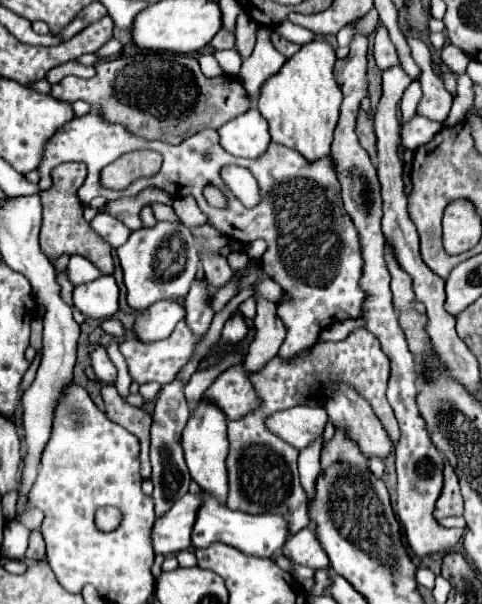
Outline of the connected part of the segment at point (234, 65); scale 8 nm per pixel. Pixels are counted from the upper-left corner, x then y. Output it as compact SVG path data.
M229 49L229 51L215 51L213 53L215 59L219 61L221 69L227 73L227 75L237 75L239 69L241 69L241 57L237 53L237 49Z

